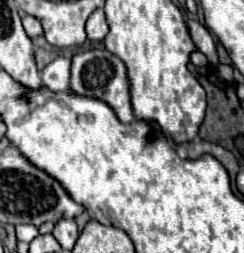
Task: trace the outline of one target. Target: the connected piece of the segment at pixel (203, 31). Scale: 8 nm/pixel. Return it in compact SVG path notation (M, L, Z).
M191 20L191 22L187 22L187 26L189 26L191 38L195 40L197 48L207 56L207 60L209 60L209 64L211 64L211 66L217 66L217 64L219 64L219 56L217 56L215 42L213 42L211 34L207 32L207 28L205 28L205 26L201 26L199 22L193 22L193 20Z

